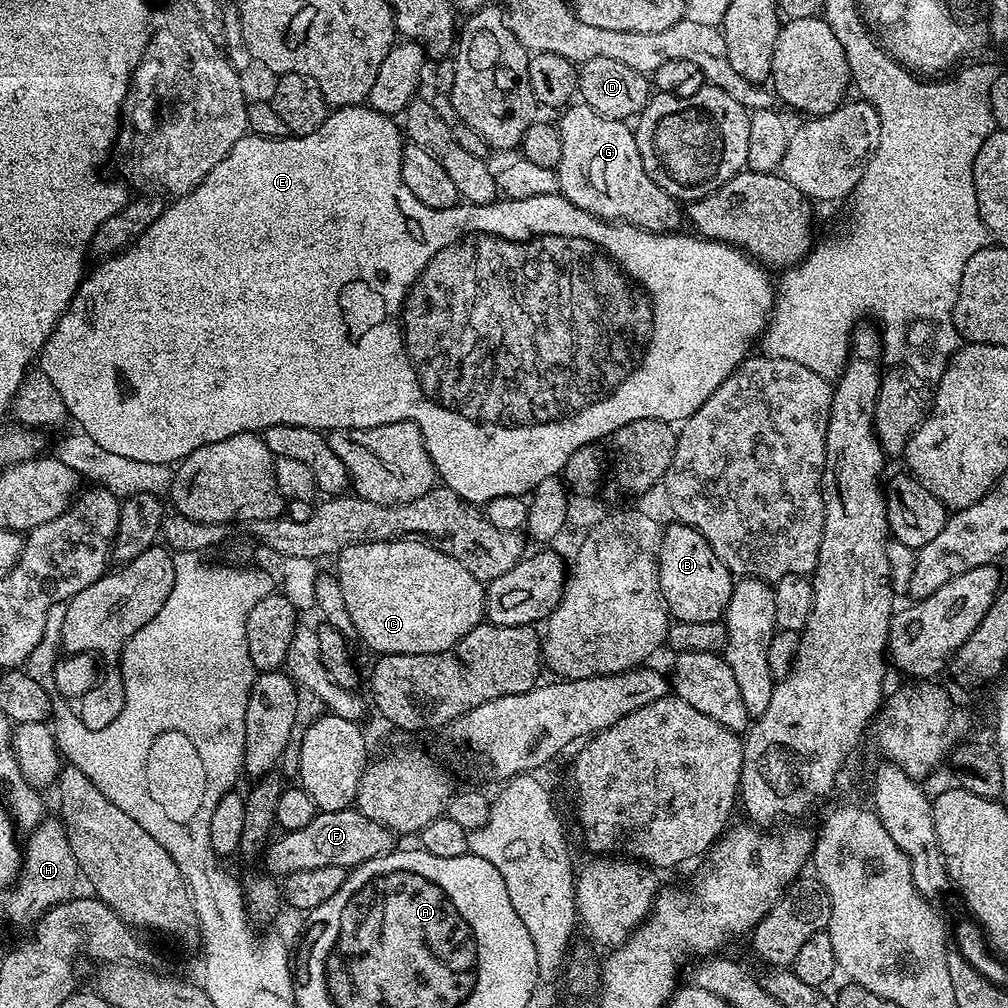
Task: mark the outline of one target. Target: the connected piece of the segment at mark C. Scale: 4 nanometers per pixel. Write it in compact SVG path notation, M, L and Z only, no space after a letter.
M397 538L395 540L383 540L382 542L365 542L364 544L346 546L335 557L334 563L336 563L334 575L340 582L342 598L346 598L346 610L350 610L350 618L356 627L356 636L359 639L364 639L373 648L373 653L438 654L442 650L453 648L459 640L466 638L466 634L470 634L470 630L474 630L485 619L485 585L478 578L474 578L474 574L470 574L470 570L466 570L466 566L462 566L462 562L458 562L454 558L450 558L450 554L438 550L435 543L425 542L420 538Z

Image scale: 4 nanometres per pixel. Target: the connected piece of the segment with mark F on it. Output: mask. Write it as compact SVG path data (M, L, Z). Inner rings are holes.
M355 807L343 808L337 812L317 811L316 817L302 830L284 832L278 836L267 845L262 856L263 871L276 878L283 878L289 872L318 870L326 866L351 870L364 860L383 856L394 848L392 829L366 818L366 814Z

